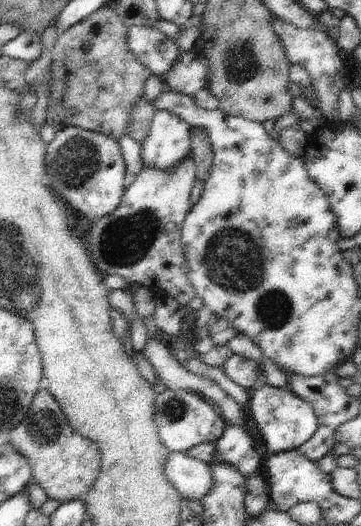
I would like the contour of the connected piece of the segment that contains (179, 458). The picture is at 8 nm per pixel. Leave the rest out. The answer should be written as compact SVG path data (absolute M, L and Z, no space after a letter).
M172 451L166 464L167 478L185 499L202 501L215 486L211 464L193 458L185 451Z

